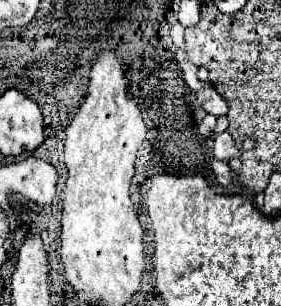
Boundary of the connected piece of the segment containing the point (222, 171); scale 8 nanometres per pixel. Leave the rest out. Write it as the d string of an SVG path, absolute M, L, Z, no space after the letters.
M213 159L213 161L211 161L211 169L213 169L213 173L215 173L217 183L221 183L223 187L229 187L229 185L231 185L231 169L229 169L229 165L227 165L225 161Z

